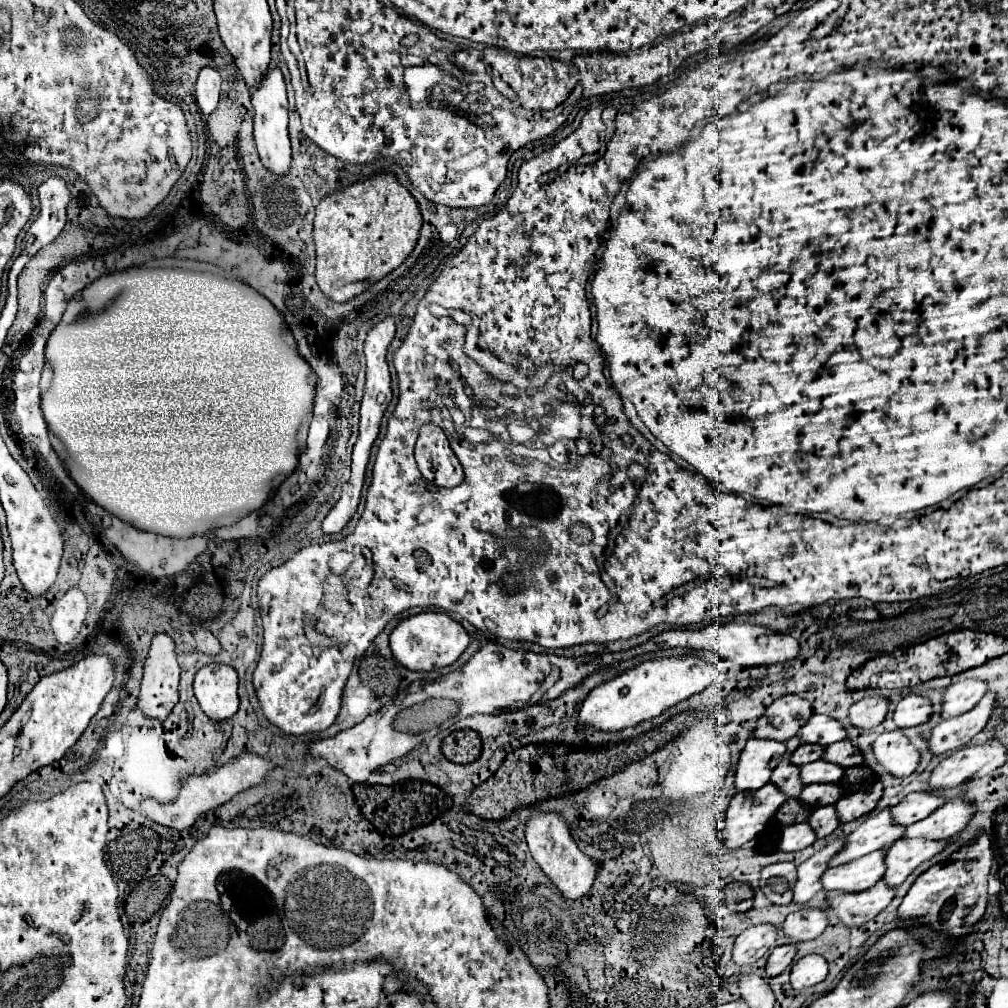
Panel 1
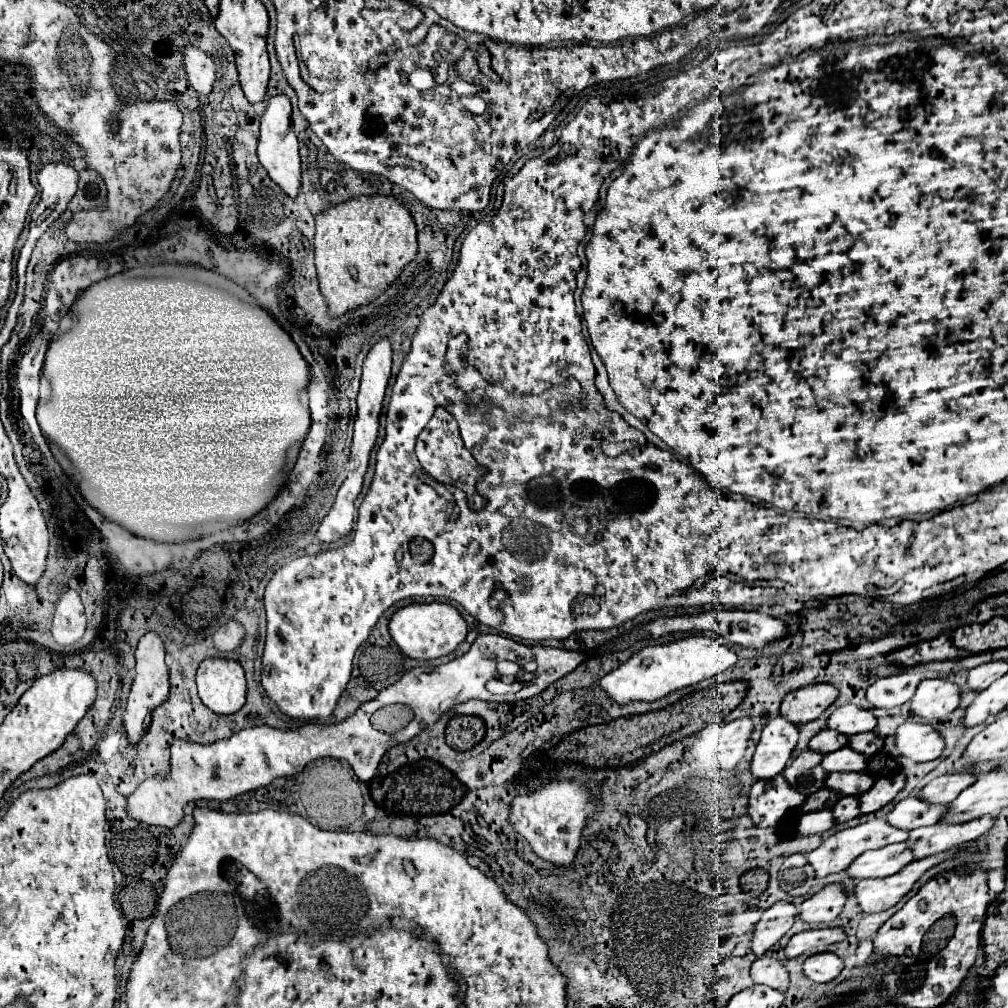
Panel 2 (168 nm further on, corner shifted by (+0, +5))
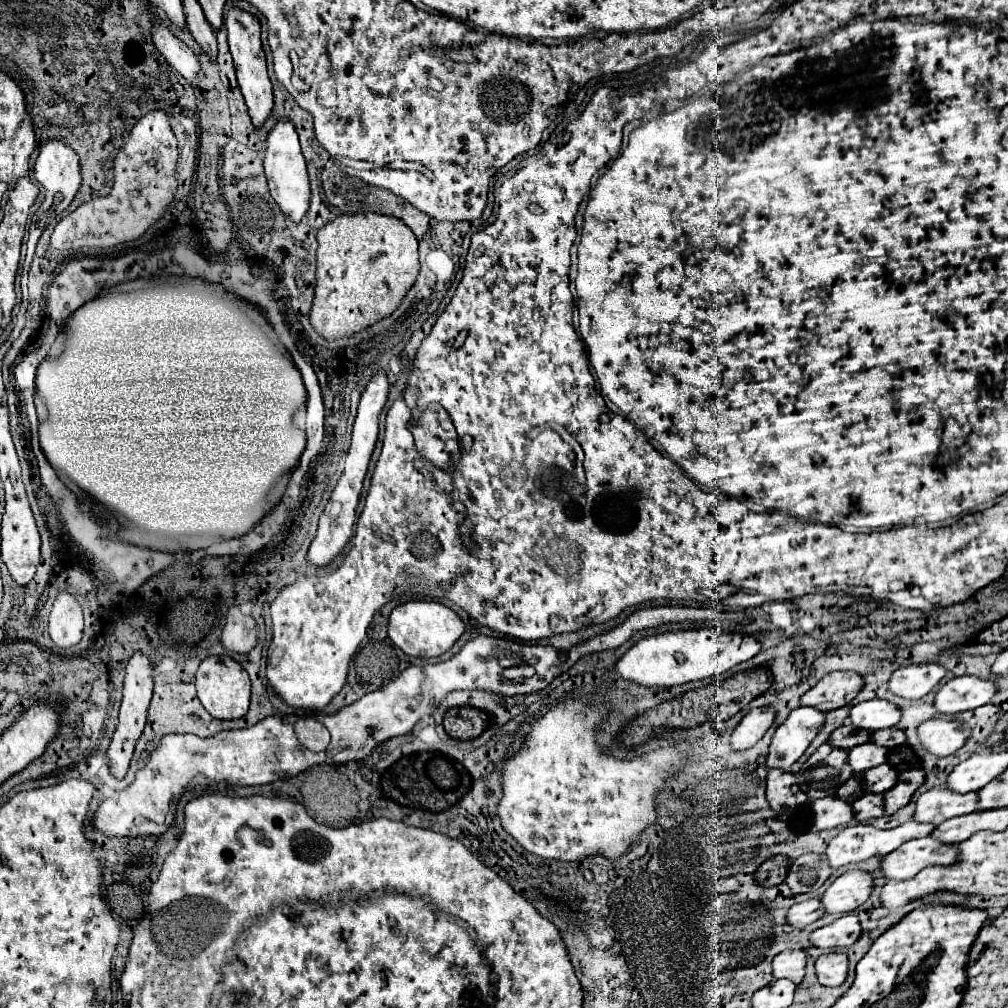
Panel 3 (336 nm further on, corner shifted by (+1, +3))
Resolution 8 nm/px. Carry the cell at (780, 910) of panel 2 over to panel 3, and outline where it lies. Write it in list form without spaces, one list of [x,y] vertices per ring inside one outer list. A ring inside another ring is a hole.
[[[812,897],[808,901],[792,905],[786,911],[786,923],[792,929],[802,929],[802,927],[810,925],[812,921],[816,921],[818,917],[822,917],[822,915],[824,915],[824,911],[820,911],[820,897]]]

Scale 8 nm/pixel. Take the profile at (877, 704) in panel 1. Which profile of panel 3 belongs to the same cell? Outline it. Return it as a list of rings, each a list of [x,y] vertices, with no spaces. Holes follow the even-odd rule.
[[[936,663],[900,667],[898,671],[892,673],[888,681],[888,691],[896,697],[920,699],[928,695],[944,675],[946,675],[946,669]]]

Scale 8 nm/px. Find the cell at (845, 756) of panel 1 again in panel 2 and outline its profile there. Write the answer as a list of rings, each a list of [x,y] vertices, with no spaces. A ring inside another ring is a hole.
[[[869,731],[869,733],[857,733],[849,739],[849,747],[853,747],[855,751],[871,757],[875,755],[877,751],[883,749],[883,739],[875,733],[875,731]]]

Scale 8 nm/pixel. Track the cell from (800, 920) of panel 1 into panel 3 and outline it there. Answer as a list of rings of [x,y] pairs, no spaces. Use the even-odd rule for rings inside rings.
[[[850,869],[840,875],[820,897],[824,913],[850,913],[858,909],[872,889],[872,877],[860,869]]]

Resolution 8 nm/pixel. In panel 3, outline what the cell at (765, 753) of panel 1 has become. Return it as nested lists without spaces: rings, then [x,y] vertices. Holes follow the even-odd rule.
[[[796,707],[786,721],[776,727],[766,757],[768,769],[790,769],[794,761],[806,751],[820,727],[824,725],[824,713],[812,707]]]

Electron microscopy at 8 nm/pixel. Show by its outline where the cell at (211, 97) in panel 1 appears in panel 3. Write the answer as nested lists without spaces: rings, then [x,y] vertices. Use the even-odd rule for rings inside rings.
[[[156,25],[154,29],[154,45],[164,55],[164,59],[188,81],[194,81],[200,75],[200,61],[198,55],[182,43],[178,37],[174,37],[164,25]]]

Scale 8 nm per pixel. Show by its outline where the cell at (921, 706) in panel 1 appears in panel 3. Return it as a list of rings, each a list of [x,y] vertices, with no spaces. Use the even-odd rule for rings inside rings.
[[[954,677],[934,691],[934,709],[944,715],[960,715],[990,703],[996,693],[996,685],[990,679],[978,677]]]

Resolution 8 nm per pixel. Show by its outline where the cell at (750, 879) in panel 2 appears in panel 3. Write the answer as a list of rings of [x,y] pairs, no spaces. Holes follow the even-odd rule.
[[[772,857],[768,861],[764,861],[756,873],[754,873],[754,881],[760,885],[760,887],[772,887],[772,885],[778,885],[784,881],[784,875],[788,871],[788,865],[790,865],[790,859],[786,857]]]

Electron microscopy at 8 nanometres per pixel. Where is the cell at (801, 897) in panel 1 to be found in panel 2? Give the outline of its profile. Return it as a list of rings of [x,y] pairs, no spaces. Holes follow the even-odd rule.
[[[871,819],[871,821],[863,823],[863,825],[837,831],[835,835],[827,837],[827,839],[825,839],[815,851],[811,851],[807,857],[809,857],[809,863],[813,865],[813,869],[817,871],[817,879],[823,879],[823,877],[827,877],[827,875],[845,871],[861,853],[865,853],[865,851],[869,851],[869,849],[881,849],[881,847],[885,847],[885,845],[899,843],[899,841],[907,841],[907,839],[909,839],[909,831],[903,831],[903,829],[897,829],[897,827],[889,825],[885,819]]]

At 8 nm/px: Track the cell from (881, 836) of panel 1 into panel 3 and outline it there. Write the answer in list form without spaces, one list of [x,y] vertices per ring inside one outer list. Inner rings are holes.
[[[934,787],[916,799],[916,811],[912,819],[918,823],[940,825],[946,819],[972,813],[974,809],[976,809],[976,793],[956,795],[944,787]]]

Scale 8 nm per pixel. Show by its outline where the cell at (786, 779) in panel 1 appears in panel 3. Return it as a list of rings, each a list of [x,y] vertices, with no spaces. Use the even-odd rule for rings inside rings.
[[[820,745],[802,769],[796,773],[798,787],[808,795],[808,799],[820,799],[834,795],[836,789],[852,777],[852,769],[846,763],[846,749],[836,749],[832,745]]]

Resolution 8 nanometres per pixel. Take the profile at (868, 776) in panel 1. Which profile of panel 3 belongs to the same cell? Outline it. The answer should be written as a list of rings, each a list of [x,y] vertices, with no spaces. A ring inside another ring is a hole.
[[[899,745],[890,749],[887,763],[898,773],[922,766],[921,759],[918,759],[914,751],[907,745]]]

